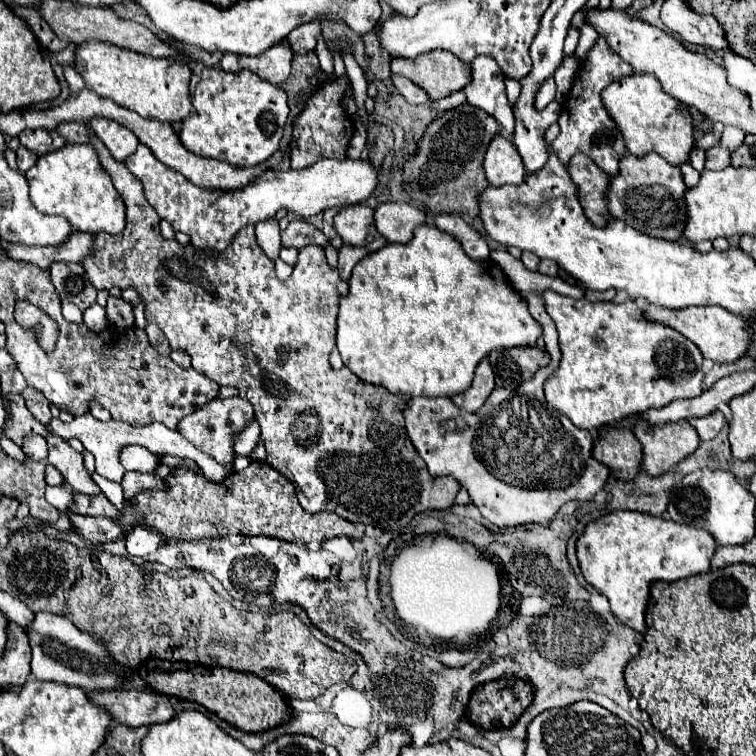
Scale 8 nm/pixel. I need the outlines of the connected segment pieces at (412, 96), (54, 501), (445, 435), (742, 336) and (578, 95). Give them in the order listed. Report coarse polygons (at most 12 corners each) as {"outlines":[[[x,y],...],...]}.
{"outlines":[[[393,77],[399,93],[411,103],[421,105],[429,101],[413,81]],[[69,485],[47,487],[47,501],[65,513],[75,503]],[[561,351],[477,413],[411,397],[407,435],[497,527],[547,527],[611,475],[545,401]],[[645,305],[643,317],[693,341],[705,359],[737,361],[743,317],[715,307]],[[603,37],[575,74],[551,149],[609,177],[625,141],[601,91],[633,75]]]}

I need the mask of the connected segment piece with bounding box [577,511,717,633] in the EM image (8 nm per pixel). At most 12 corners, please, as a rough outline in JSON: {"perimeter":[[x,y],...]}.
{"perimeter":[[607,513],[577,541],[585,579],[639,633],[651,583],[711,569],[705,529]]}

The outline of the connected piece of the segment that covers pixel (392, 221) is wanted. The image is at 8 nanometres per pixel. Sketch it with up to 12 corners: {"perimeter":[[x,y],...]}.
{"perimeter":[[407,203],[375,207],[375,227],[389,243],[409,243],[427,215]]}

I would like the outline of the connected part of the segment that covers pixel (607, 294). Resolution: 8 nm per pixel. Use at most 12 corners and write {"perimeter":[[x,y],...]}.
{"perimeter":[[585,289],[589,301],[613,301],[615,291]]}

